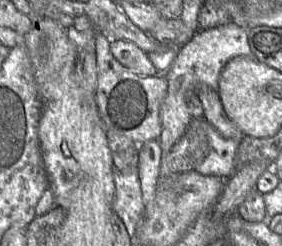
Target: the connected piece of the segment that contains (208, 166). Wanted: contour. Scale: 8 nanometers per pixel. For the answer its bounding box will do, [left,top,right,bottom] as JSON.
[195,123,240,179]

